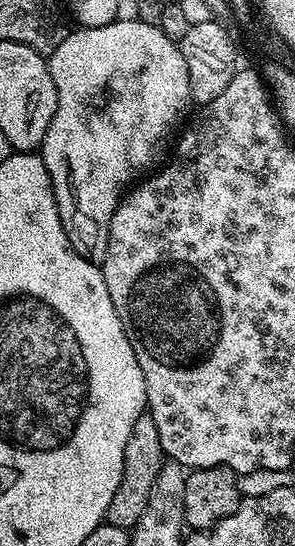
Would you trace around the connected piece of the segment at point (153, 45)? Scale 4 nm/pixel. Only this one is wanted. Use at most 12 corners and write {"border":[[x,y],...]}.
{"border":[[137,19],[48,57],[40,146],[68,243],[118,202],[192,109],[179,42]]}

